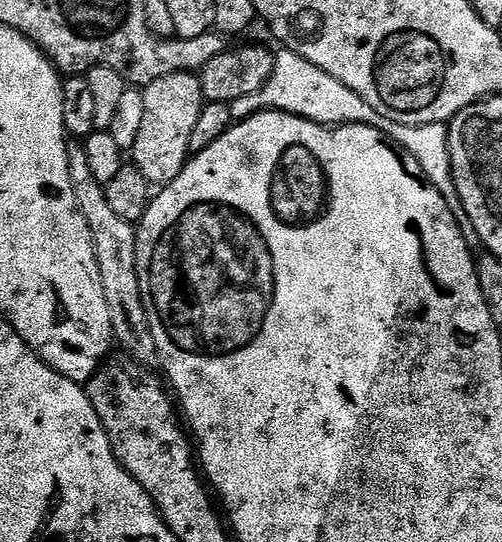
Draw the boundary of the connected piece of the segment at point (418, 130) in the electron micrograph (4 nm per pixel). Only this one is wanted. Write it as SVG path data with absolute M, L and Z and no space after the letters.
M288 49L276 52L277 60L275 69L267 85L259 89L259 93L251 93L251 97L239 97L234 103L229 104L234 120L249 119L259 111L286 111L289 115L298 115L300 119L309 119L313 123L322 125L368 125L387 133L397 146L407 149L419 161L425 182L430 183L438 193L447 201L447 209L455 217L455 225L459 225L459 233L463 233L463 241L471 249L481 247L481 238L475 225L471 225L471 217L467 217L467 209L463 209L463 201L459 201L459 193L455 189L453 170L451 169L451 153L449 152L449 128L443 123L431 125L399 125L395 121L387 121L383 113L371 109L359 93L347 89L343 81L335 81L331 73L323 73L311 61L299 57L299 53Z

